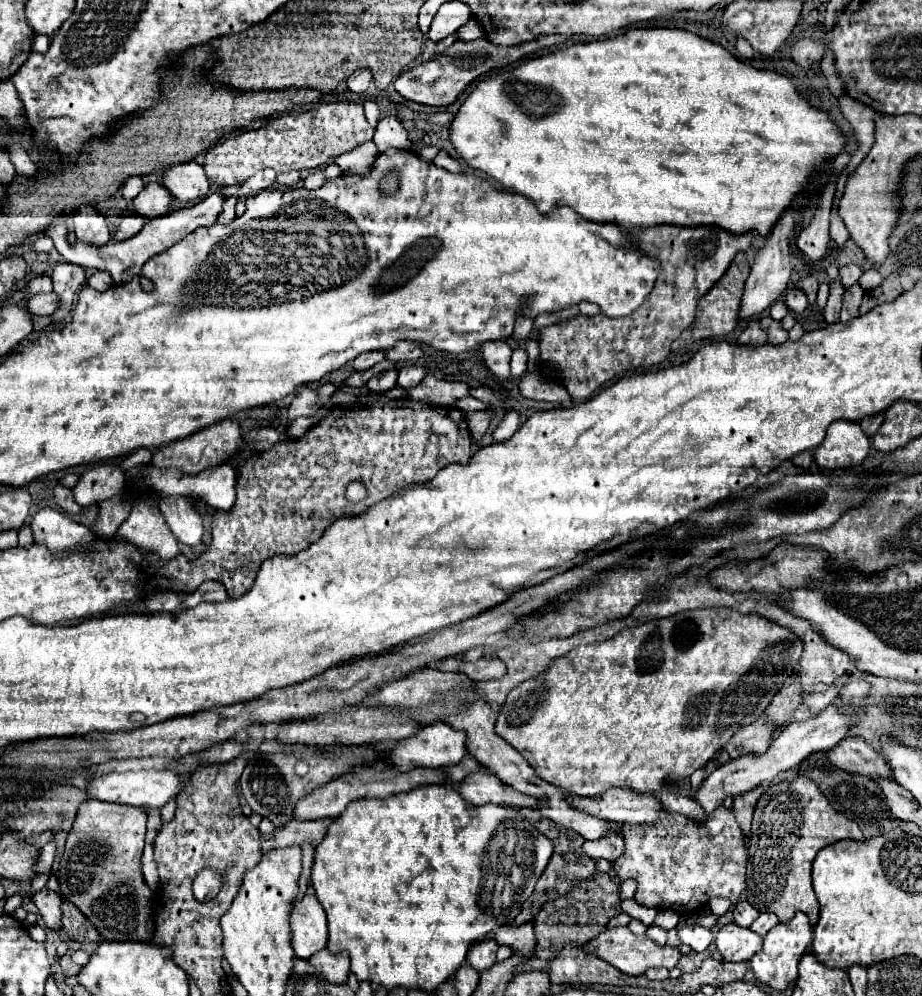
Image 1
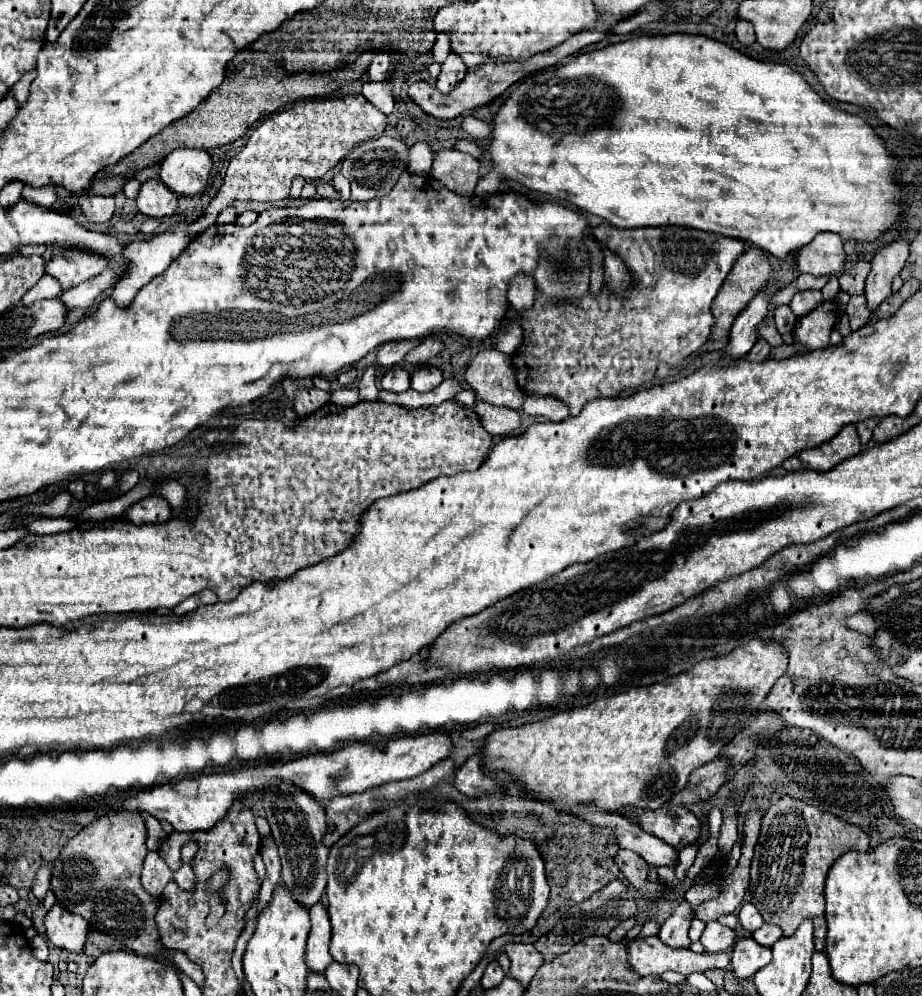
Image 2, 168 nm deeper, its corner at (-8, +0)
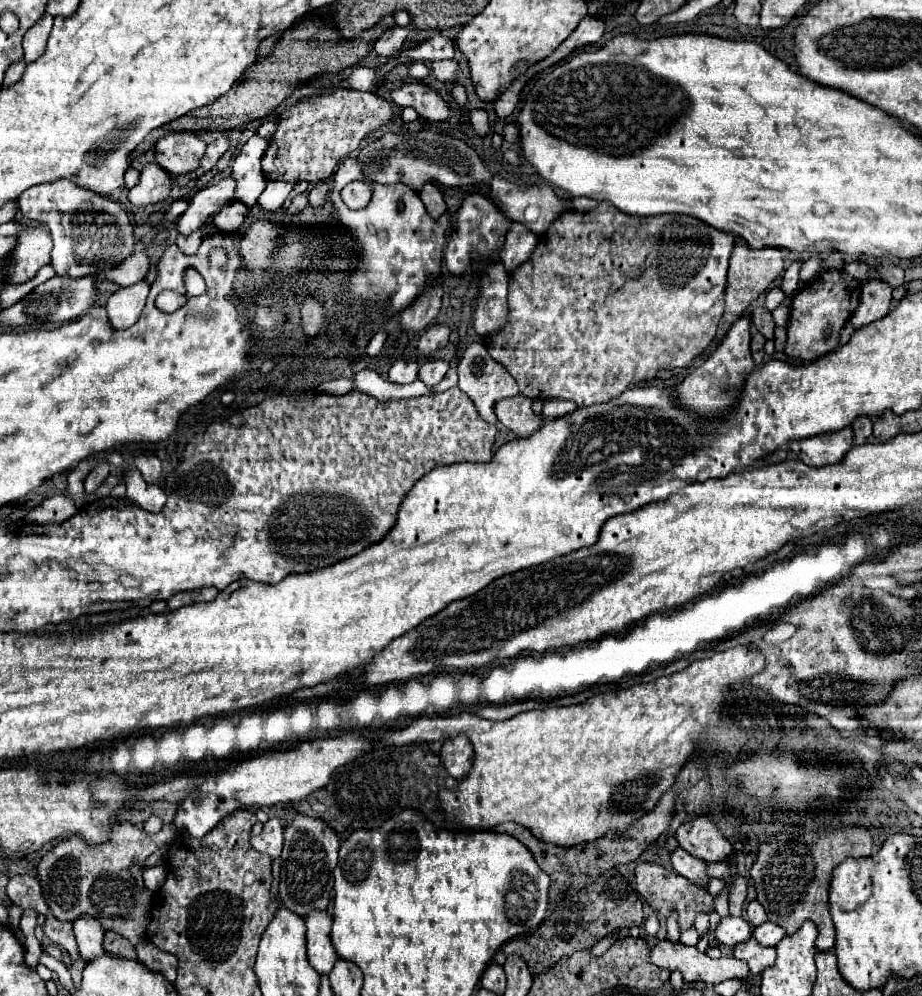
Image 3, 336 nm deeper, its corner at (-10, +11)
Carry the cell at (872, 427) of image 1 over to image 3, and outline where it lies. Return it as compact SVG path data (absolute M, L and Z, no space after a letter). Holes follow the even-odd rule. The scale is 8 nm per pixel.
M860 415L852 423L854 429L854 443L866 443L866 439L872 435L872 419L868 415Z

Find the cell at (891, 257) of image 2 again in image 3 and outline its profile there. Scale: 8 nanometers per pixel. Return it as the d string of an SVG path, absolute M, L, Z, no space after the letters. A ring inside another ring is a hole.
M870 279L862 285L862 293L860 293L860 305L856 309L856 313L852 315L850 323L854 327L862 327L868 325L880 317L884 317L890 309L890 299L892 299L892 287L882 281L882 279Z

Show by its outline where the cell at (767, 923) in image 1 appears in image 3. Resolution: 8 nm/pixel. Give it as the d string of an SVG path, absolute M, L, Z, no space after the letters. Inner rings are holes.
M766 921L766 923L758 925L758 927L754 929L754 933L752 933L752 937L754 937L758 943L766 945L766 947L774 947L784 935L786 935L786 931L784 931L782 927L778 927L776 923L772 923L772 921Z

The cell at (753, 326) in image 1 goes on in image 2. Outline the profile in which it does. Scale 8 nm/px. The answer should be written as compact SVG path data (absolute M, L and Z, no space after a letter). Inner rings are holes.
M762 338L754 344L754 348L748 352L748 356L746 356L746 360L750 360L750 362L764 362L766 358L768 358L768 354L770 354L770 346L768 346L768 342L764 342Z

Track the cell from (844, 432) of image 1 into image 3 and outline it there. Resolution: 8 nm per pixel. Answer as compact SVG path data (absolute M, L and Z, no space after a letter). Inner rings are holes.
M850 427L836 433L822 433L812 439L792 441L790 449L810 467L826 467L838 463L842 455L850 451L854 445L854 431Z

